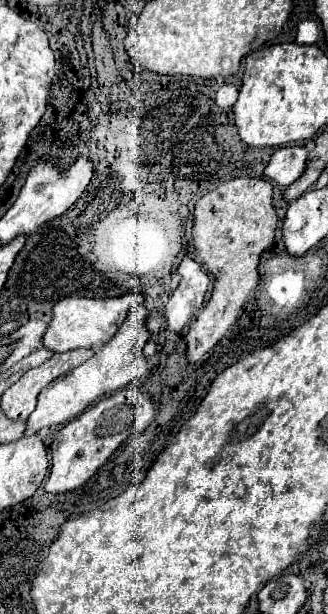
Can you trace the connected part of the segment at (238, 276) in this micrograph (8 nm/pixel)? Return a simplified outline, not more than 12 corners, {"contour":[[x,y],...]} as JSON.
{"contour":[[272,184],[202,196],[192,238],[216,276],[186,334],[196,364],[260,284],[278,214]]}

